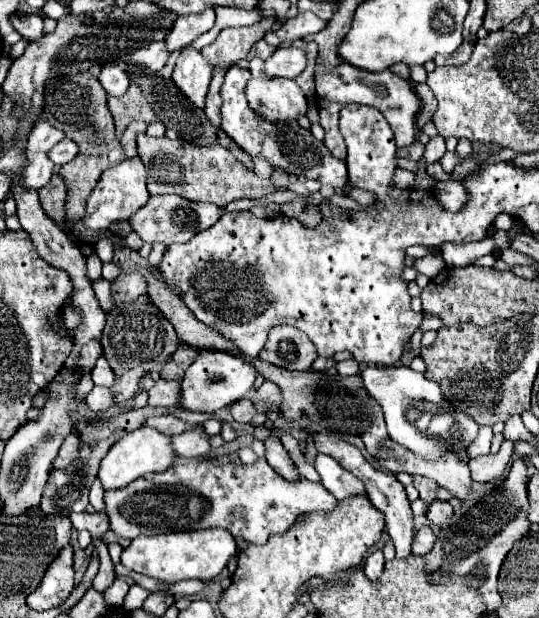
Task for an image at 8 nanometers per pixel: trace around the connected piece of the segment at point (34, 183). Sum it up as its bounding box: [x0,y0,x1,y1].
[22,121,64,191]

